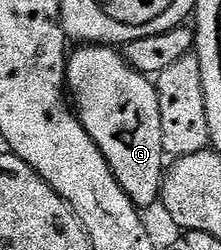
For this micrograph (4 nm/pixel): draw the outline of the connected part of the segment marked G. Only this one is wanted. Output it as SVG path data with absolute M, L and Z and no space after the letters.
M81 46L76 50L78 52L74 56L72 53L65 65L65 82L72 107L87 134L91 134L95 146L99 146L103 158L107 158L107 166L111 166L111 174L115 174L127 198L131 198L131 202L138 210L145 209L159 200L161 182L165 179L167 171L157 85L150 77L130 68L124 55L116 47Z

